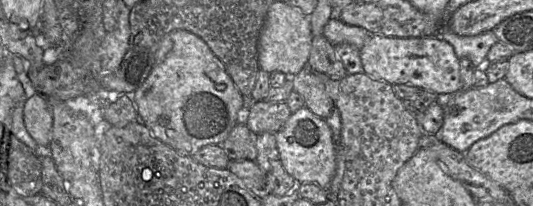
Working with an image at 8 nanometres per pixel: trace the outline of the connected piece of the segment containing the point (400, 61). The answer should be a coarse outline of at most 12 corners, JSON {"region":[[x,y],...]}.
{"region":[[371,35],[363,72],[436,95],[462,90],[459,58],[438,36]]}

